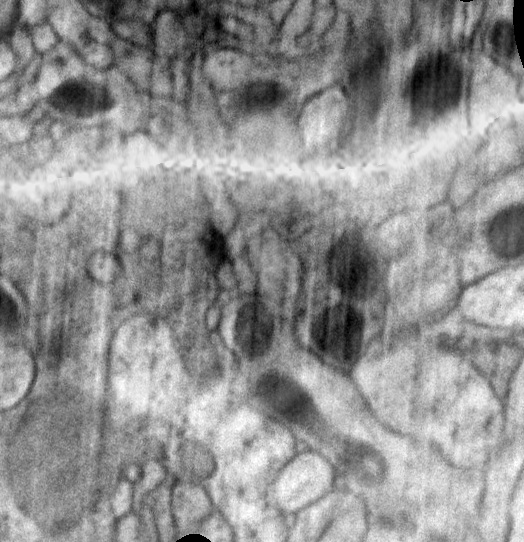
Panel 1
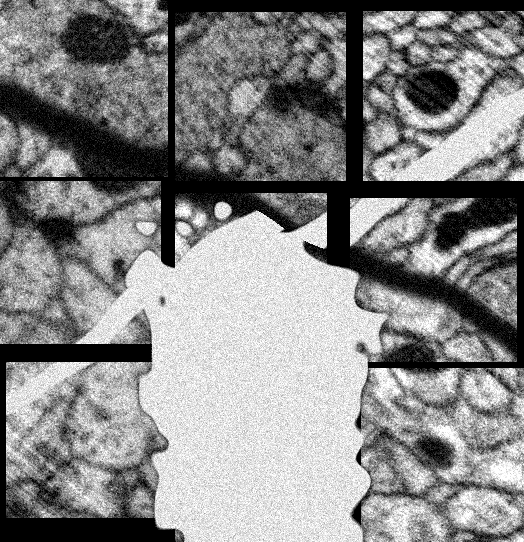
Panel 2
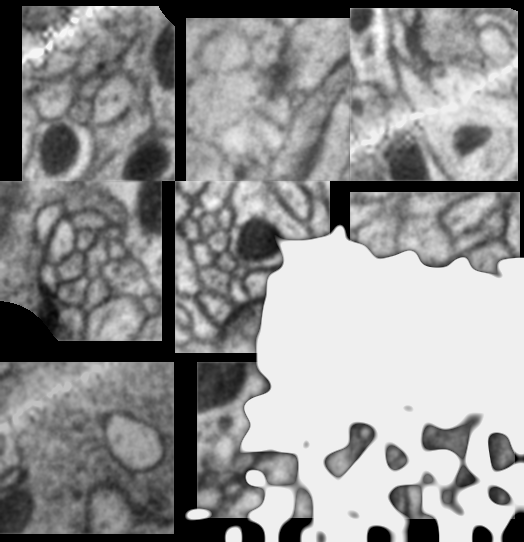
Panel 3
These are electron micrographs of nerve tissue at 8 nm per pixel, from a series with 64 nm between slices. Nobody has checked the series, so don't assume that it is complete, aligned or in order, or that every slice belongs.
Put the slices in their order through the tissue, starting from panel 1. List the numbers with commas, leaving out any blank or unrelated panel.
1, 3, 2

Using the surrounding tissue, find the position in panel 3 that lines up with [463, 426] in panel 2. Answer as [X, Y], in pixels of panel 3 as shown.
[127, 138]

